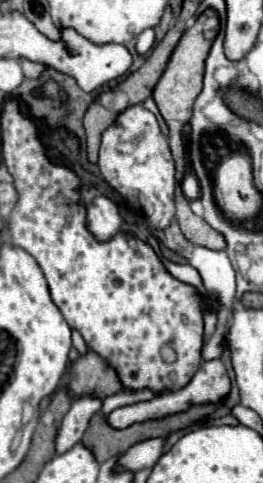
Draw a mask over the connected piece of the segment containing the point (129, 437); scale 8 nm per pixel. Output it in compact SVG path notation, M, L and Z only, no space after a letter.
M195 405L195 407L191 407L191 409L185 411L185 413L177 413L177 415L173 415L173 417L165 417L165 419L159 419L159 421L135 423L135 425L131 425L131 427L127 427L127 429L121 429L121 431L111 429L111 427L105 423L105 417L103 417L101 413L97 413L97 415L93 415L93 419L89 421L89 429L85 431L85 437L83 437L81 443L97 457L97 463L103 463L103 461L107 461L109 457L115 457L115 455L125 453L125 449L137 445L137 441L147 441L149 437L165 437L165 435L169 435L169 433L173 433L173 431L181 431L181 429L193 427L193 423L197 423L197 421L201 421L203 417L211 415L213 411L215 411L215 405Z

